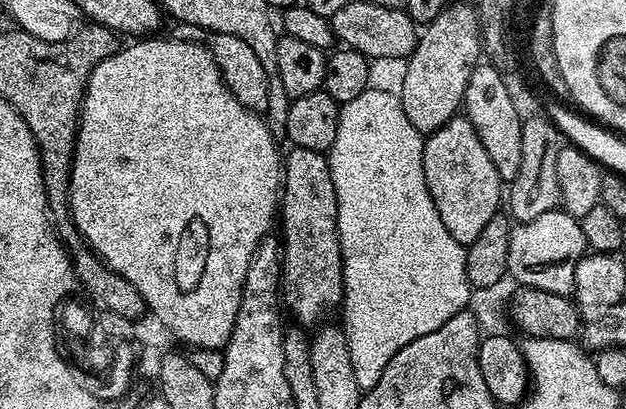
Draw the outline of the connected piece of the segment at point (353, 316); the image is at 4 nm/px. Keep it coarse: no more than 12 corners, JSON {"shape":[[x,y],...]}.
{"shape":[[398,95],[342,105],[327,156],[360,390],[464,311]]}

